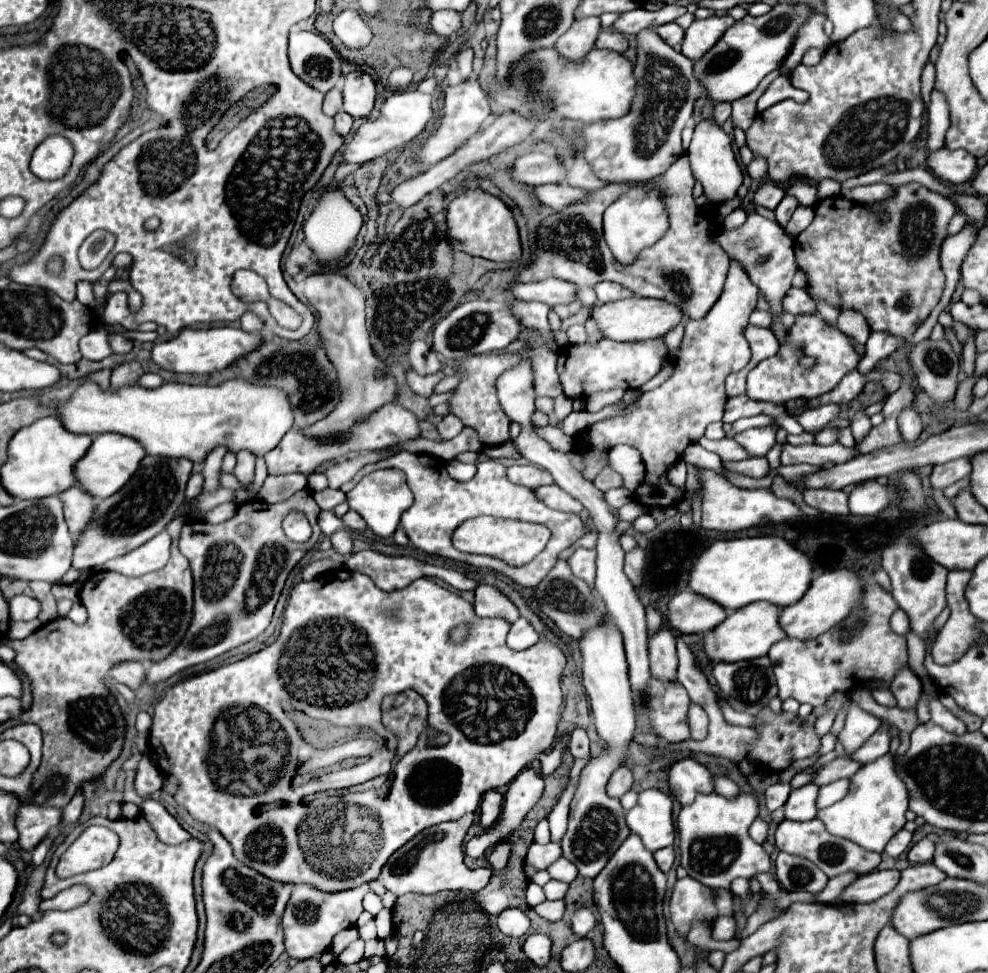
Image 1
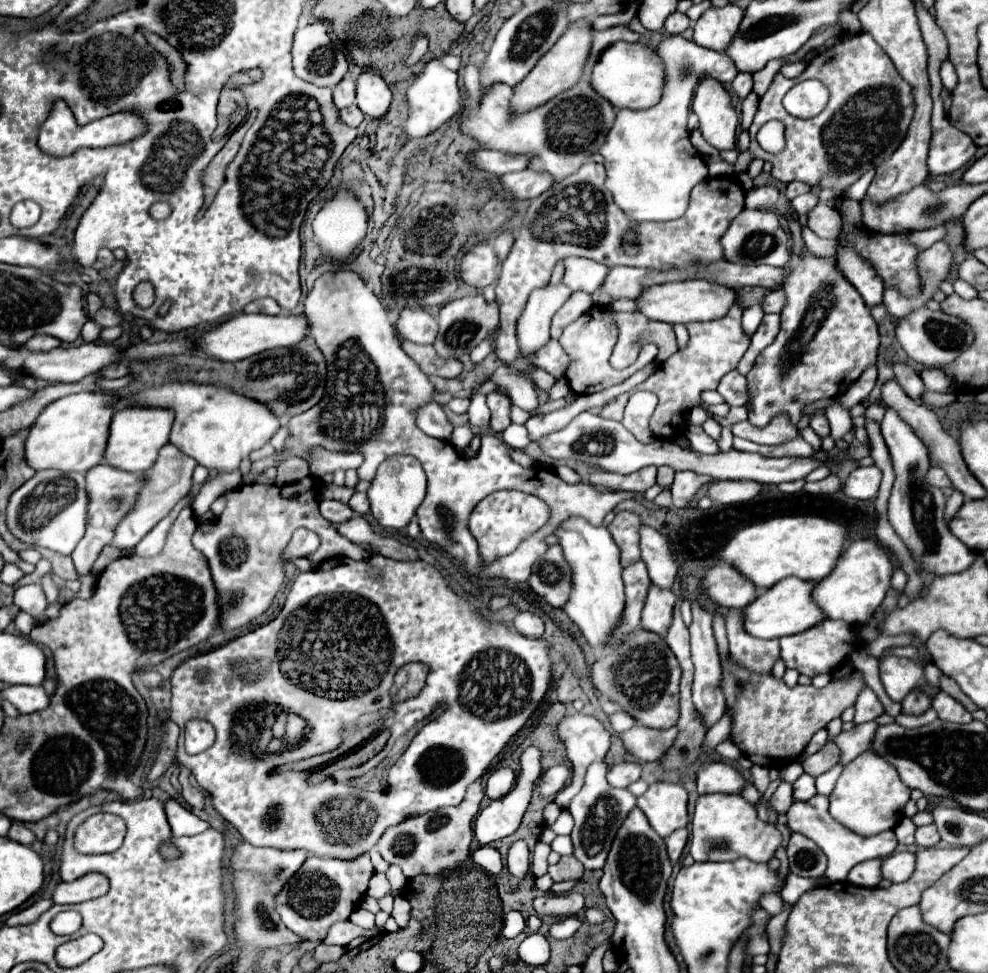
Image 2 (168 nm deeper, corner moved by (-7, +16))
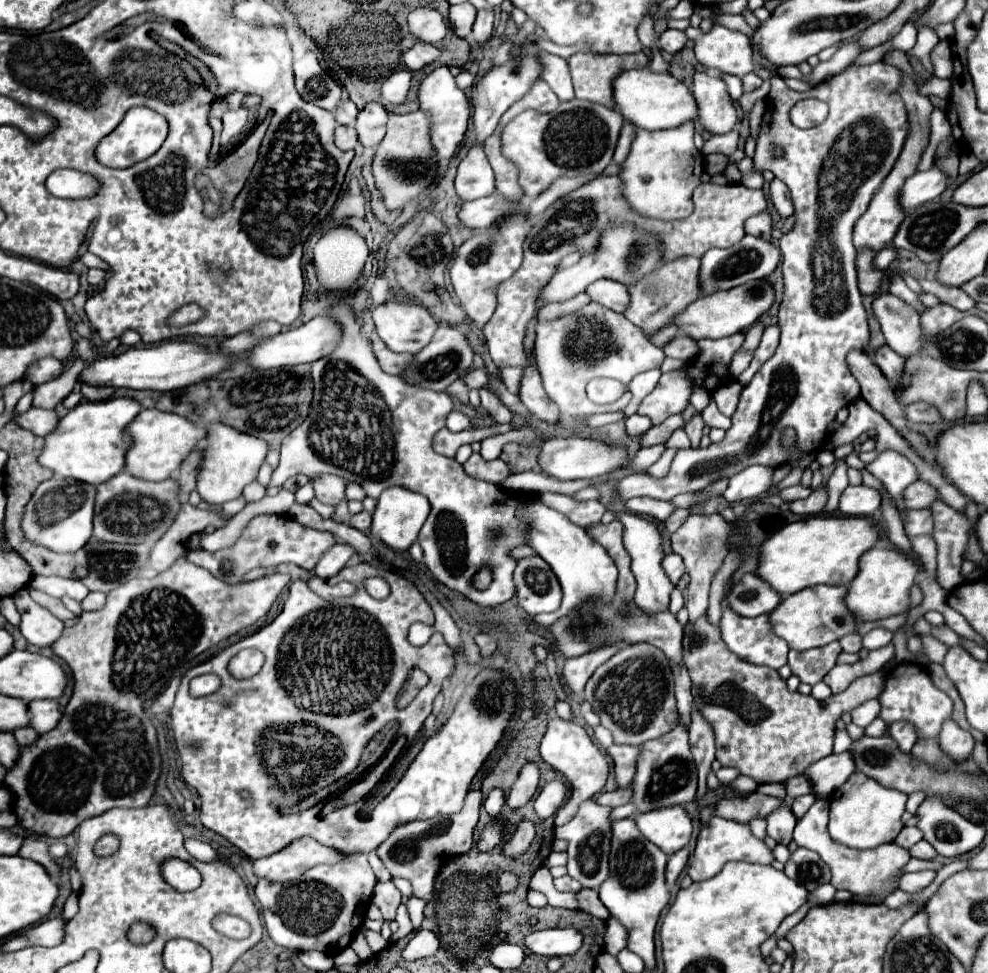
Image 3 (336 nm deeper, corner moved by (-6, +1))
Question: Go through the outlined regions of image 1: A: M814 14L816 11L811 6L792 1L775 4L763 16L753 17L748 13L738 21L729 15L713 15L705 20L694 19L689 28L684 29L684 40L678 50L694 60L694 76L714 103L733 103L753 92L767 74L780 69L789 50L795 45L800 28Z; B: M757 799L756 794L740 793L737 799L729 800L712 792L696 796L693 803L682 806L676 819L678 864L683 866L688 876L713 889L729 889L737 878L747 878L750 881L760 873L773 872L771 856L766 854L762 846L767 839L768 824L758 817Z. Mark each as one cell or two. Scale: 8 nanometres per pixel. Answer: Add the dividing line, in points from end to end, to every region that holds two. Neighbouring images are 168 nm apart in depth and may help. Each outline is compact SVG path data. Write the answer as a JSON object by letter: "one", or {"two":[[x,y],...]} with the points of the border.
{"A":{"two":[[735,21],[702,56],[694,61]]},"B":{"two":[[757,816],[750,823],[747,831],[750,837],[761,845]]}}

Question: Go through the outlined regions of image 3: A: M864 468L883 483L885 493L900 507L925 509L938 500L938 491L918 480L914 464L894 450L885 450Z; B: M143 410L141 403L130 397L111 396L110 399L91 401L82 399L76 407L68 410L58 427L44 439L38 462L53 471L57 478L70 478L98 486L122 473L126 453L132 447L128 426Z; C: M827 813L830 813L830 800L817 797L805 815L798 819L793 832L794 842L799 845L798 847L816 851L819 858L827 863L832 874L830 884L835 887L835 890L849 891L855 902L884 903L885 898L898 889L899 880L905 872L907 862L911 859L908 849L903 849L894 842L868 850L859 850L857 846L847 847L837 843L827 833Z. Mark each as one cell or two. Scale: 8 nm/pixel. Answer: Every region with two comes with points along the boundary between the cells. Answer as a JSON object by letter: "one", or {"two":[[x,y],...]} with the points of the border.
{"A":{"two":[[917,480],[911,482],[902,492],[903,506]]},"B":"one","C":"one"}

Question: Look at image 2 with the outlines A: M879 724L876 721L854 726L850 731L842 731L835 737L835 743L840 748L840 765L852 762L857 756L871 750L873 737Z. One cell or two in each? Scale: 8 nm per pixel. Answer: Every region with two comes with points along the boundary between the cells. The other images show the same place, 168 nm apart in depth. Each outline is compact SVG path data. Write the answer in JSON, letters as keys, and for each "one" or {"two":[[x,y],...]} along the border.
{"A":"one"}

